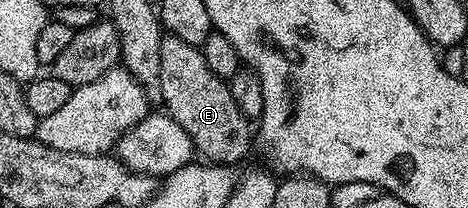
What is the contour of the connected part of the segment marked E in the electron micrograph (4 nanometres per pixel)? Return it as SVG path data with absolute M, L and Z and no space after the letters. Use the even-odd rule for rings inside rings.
M169 35L163 36L160 43L160 83L158 86L162 92L161 104L166 104L165 112L176 123L180 123L184 131L188 131L195 150L201 156L203 153L206 156L203 158L207 162L234 167L237 166L237 161L242 161L249 155L250 133L252 137L251 122L240 111L236 99L232 99L229 84L223 78L212 75L208 63L204 63L204 55L199 46L184 43L184 39L176 39Z

